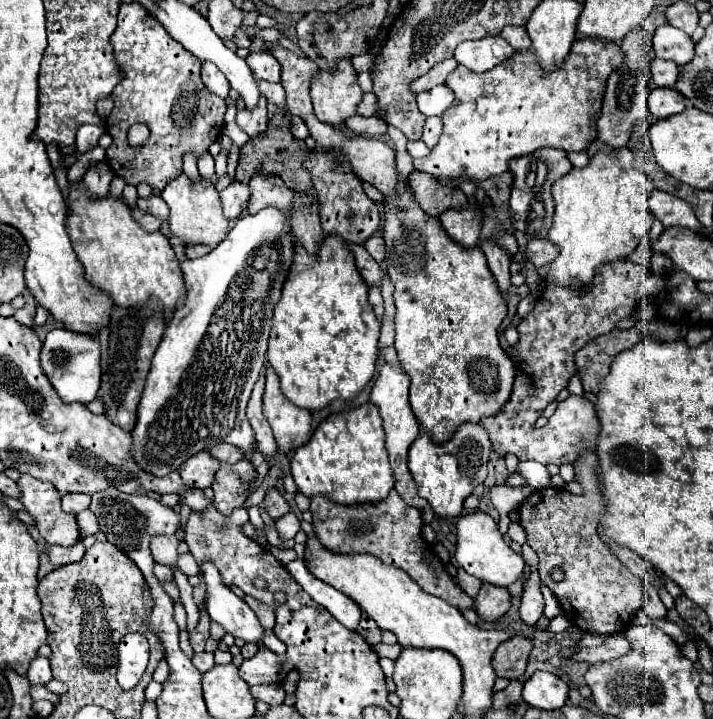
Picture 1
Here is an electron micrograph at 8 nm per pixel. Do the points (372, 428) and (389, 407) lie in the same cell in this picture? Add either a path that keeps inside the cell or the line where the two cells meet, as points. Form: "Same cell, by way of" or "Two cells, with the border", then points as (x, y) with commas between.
Two cells, with the border (370, 402), (378, 407), (383, 419), (385, 446), (388, 450), (395, 488)

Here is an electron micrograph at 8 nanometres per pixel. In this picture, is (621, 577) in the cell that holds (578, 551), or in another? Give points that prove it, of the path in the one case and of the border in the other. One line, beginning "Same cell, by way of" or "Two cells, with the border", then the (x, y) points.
Same cell, by way of (593, 553)

